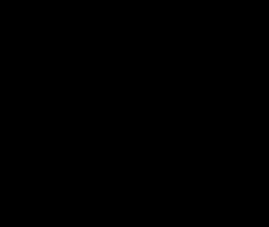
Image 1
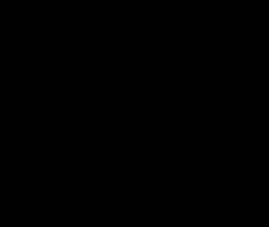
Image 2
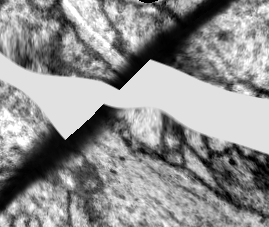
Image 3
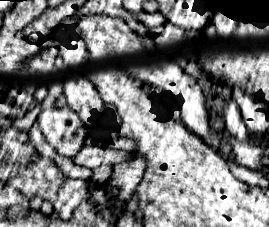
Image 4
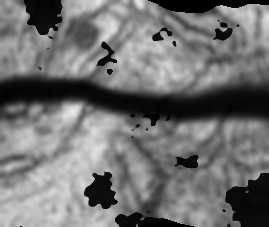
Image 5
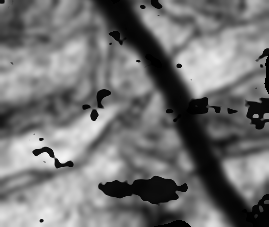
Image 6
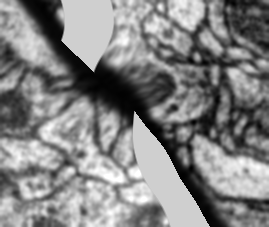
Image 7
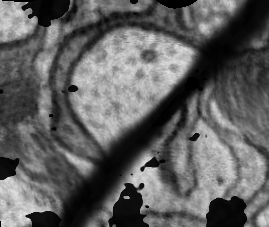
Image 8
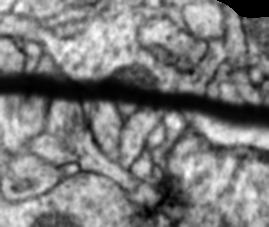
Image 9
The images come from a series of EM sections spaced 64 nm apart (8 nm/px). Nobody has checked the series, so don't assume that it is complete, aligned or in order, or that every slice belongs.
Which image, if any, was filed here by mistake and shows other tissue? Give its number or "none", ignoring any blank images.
8

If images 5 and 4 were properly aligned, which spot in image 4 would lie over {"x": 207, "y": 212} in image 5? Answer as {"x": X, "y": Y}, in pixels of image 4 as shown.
{"x": 63, "y": 223}

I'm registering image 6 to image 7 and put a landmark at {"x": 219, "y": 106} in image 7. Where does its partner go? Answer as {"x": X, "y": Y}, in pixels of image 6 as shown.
{"x": 92, "y": 80}

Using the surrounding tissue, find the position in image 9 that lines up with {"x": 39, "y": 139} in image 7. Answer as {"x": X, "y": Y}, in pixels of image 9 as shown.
{"x": 43, "y": 136}

